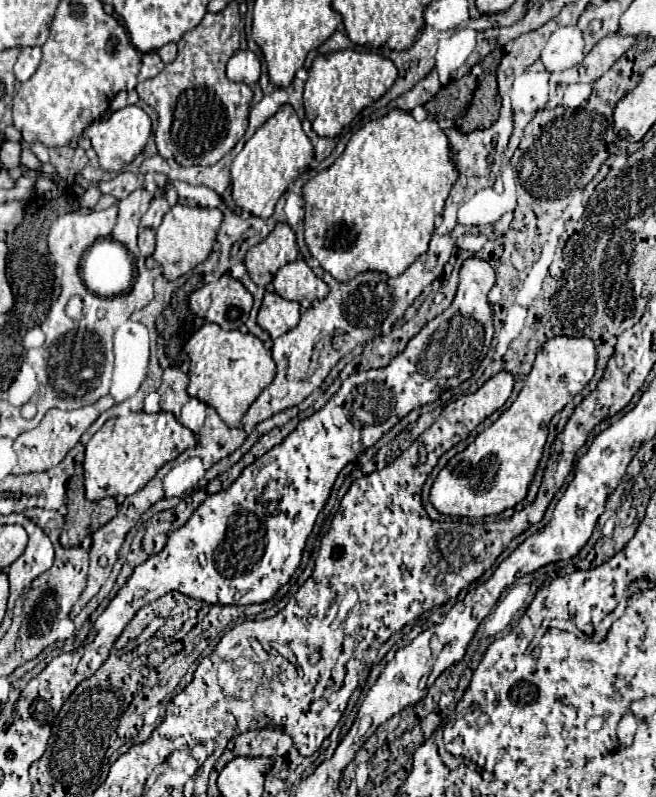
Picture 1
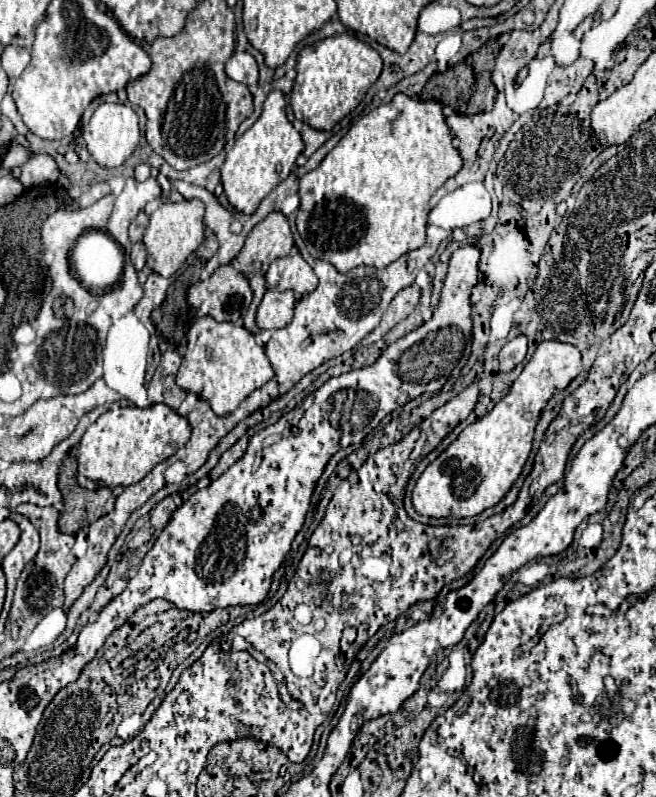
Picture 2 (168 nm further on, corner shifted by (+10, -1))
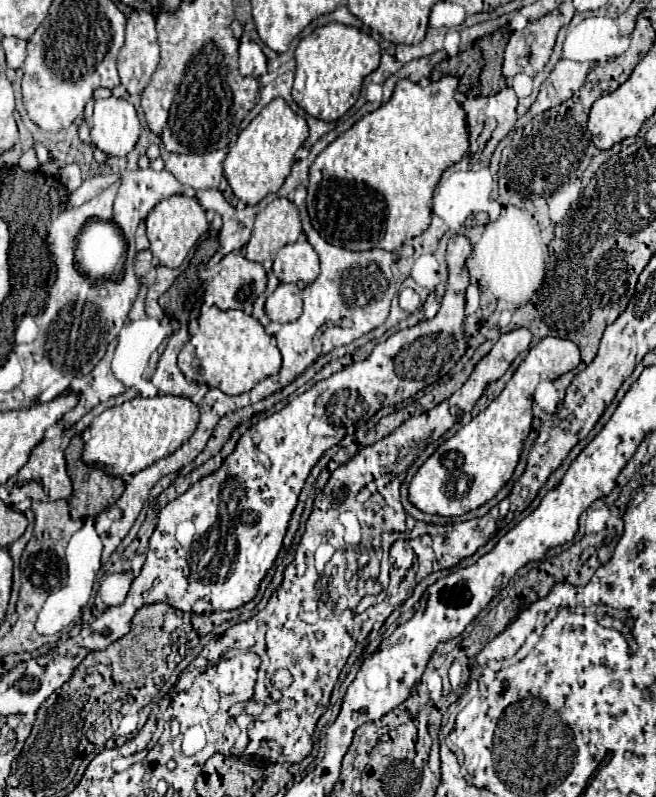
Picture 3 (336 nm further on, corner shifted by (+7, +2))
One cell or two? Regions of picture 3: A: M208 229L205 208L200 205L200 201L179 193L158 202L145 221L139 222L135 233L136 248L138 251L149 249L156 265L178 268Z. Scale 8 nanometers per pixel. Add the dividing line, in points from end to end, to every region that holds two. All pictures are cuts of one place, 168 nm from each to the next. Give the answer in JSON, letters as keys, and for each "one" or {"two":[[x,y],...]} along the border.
{"A":{"two":[[145,221],[144,230],[149,248]]}}

